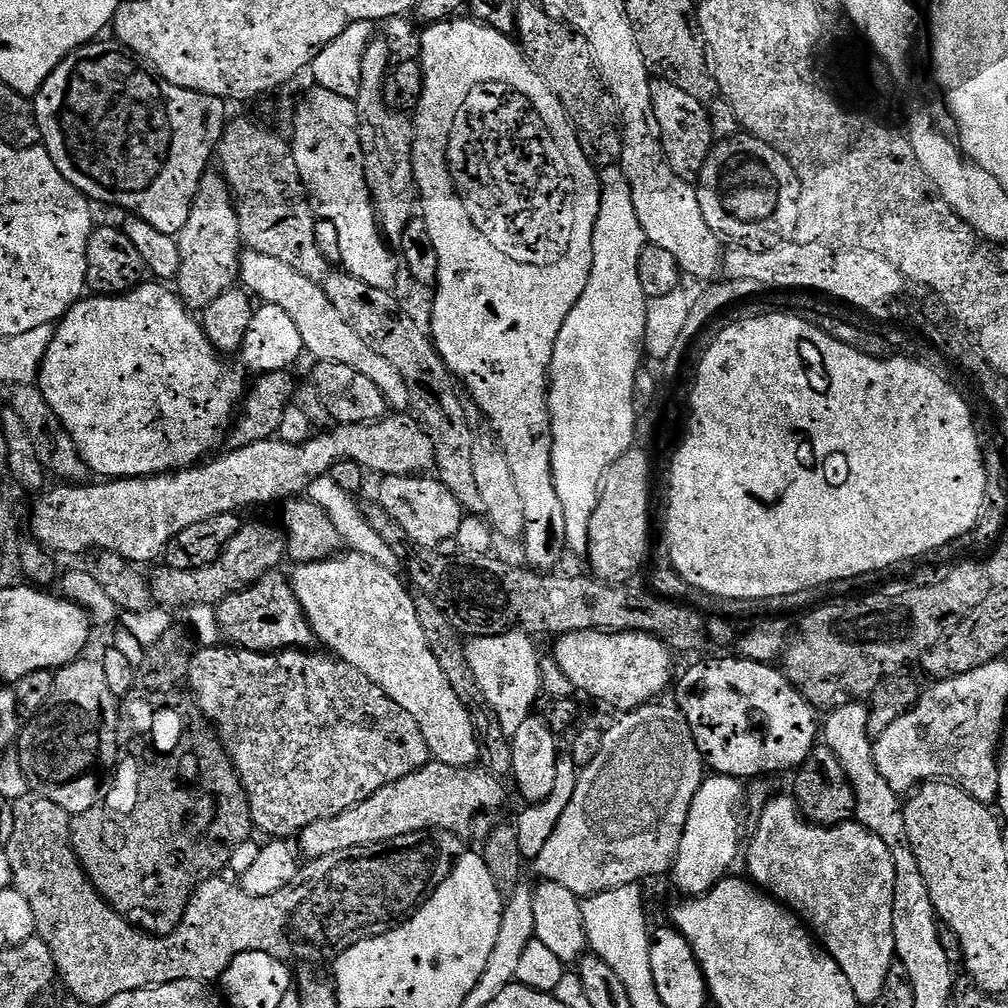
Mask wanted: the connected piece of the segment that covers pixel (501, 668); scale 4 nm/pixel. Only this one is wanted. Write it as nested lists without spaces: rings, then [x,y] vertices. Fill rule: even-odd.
[[[514,631],[503,632],[500,636],[478,636],[469,639],[466,644],[470,670],[474,670],[474,678],[478,678],[478,686],[482,686],[486,702],[490,702],[494,714],[498,714],[498,722],[509,738],[516,733],[518,726],[522,726],[522,722],[526,722],[528,716],[533,715],[542,696],[542,656],[536,653],[532,640],[531,635]]]

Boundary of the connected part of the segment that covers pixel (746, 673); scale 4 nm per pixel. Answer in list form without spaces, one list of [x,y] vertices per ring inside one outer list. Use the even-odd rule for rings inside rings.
[[[735,658],[736,660],[708,660],[705,664],[696,664],[684,677],[675,685],[676,697],[675,703],[680,709],[680,713],[686,718],[686,722],[692,731],[694,742],[698,746],[698,750],[705,758],[707,767],[713,773],[721,776],[735,776],[737,778],[745,778],[744,776],[756,776],[752,778],[768,778],[771,772],[788,772],[800,767],[802,762],[806,762],[806,758],[811,754],[813,748],[818,744],[818,712],[812,707],[812,704],[791,684],[783,674],[779,667],[772,664],[759,664],[753,660],[745,660],[743,658]]]

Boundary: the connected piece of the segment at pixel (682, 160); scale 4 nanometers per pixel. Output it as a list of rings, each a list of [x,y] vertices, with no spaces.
[[[657,79],[652,81],[652,101],[654,114],[658,114],[660,140],[664,144],[664,155],[668,157],[670,170],[674,170],[674,174],[686,183],[695,185],[714,143],[707,107],[701,101],[690,98],[686,90],[678,90],[674,82]]]

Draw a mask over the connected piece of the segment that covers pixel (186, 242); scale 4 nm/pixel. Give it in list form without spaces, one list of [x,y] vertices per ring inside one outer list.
[[[209,170],[200,180],[196,197],[178,237],[180,265],[174,291],[190,310],[203,310],[237,283],[240,275],[242,241],[232,191],[219,171]]]

